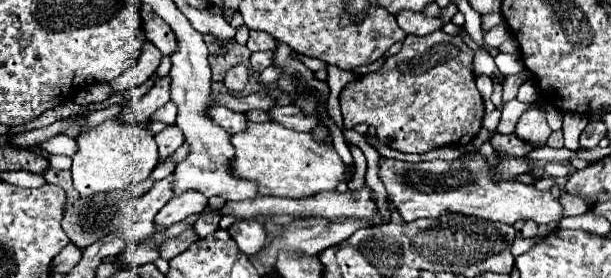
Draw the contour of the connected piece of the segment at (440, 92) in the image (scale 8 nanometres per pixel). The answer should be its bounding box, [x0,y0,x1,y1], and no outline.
[340,31,484,153]

